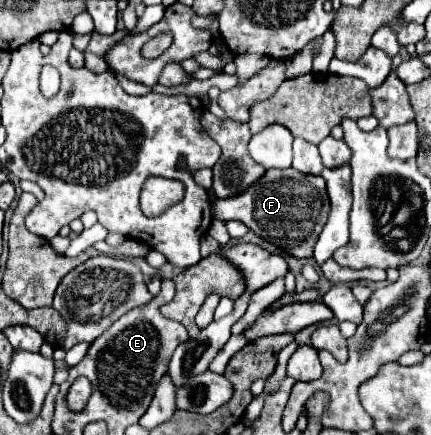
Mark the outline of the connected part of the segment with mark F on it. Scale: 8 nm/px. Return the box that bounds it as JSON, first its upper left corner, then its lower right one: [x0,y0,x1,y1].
[212,169,330,259]

